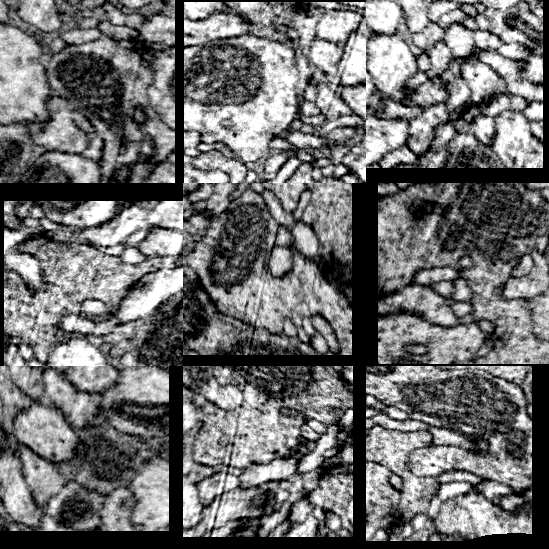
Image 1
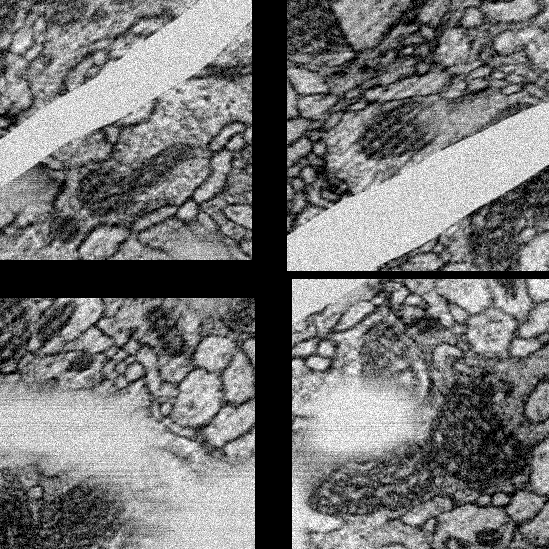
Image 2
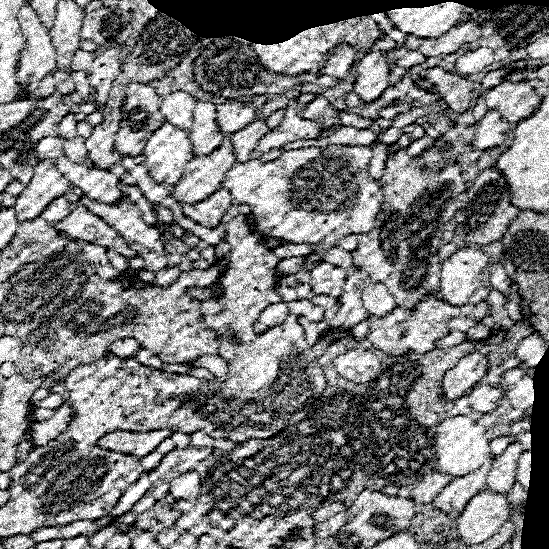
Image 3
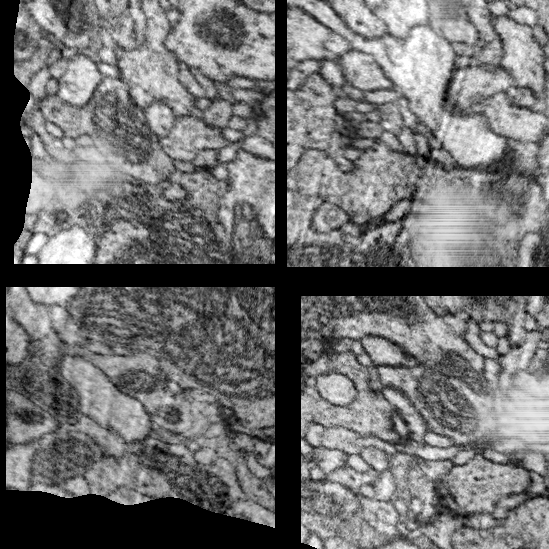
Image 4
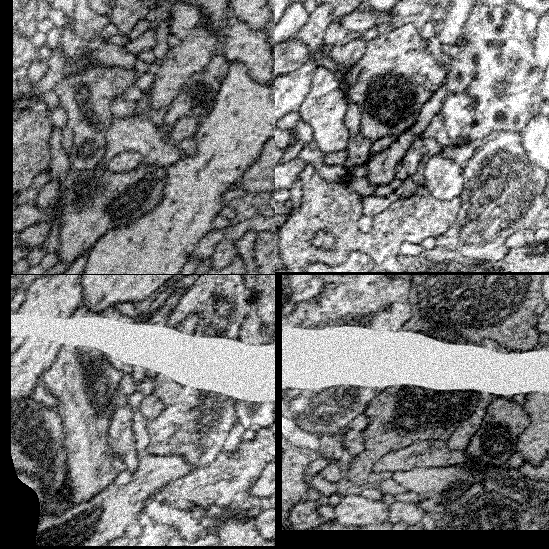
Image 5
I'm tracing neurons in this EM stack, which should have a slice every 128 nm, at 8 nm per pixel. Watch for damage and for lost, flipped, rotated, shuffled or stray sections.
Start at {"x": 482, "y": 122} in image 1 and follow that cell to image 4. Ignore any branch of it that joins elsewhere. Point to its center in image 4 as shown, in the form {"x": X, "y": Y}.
{"x": 524, "y": 99}

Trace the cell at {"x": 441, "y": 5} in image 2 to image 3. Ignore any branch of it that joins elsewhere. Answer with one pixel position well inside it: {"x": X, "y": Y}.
{"x": 339, "y": 63}

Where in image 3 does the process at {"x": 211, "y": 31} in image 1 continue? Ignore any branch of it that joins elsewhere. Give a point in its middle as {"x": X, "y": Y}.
{"x": 293, "y": 128}

